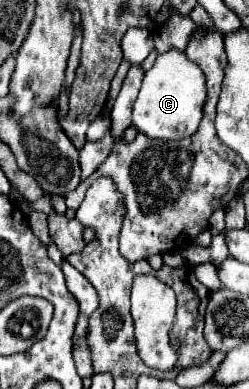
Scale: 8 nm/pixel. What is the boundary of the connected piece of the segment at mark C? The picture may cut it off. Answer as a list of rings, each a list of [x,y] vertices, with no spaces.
[[[168,49],[158,55],[152,69],[144,75],[138,99],[134,103],[132,121],[138,131],[150,139],[184,139],[196,133],[202,119],[202,107],[206,101],[206,85],[202,69],[188,61],[186,53]]]

